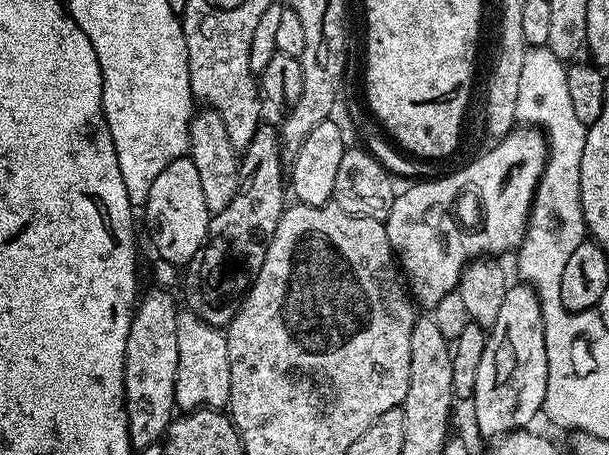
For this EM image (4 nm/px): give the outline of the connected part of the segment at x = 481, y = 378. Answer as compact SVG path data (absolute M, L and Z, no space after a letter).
M511 283L504 294L500 314L488 330L484 358L476 370L476 386L472 397L474 420L482 436L501 438L525 429L542 412L548 386L548 354L544 342L542 307L537 291L529 283Z

